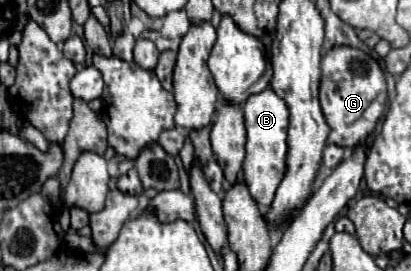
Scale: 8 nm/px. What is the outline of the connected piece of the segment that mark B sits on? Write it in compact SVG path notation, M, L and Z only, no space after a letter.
M266 89L258 95L248 97L248 101L244 103L244 125L246 125L246 157L242 165L244 181L250 189L252 199L258 205L270 207L274 193L286 175L288 109L272 89Z

